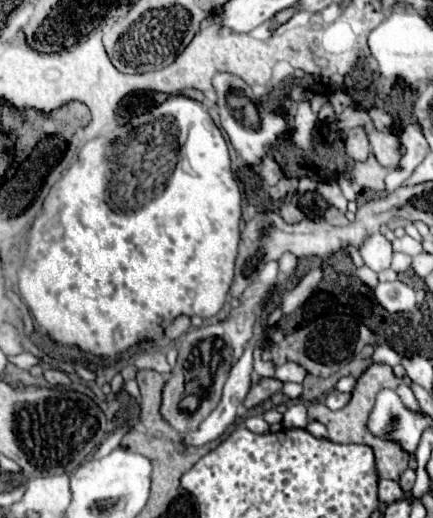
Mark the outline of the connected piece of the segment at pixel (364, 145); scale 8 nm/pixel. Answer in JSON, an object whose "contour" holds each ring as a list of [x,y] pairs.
{"contour":[[[353,128],[349,130],[347,138],[345,138],[345,150],[347,156],[355,162],[365,162],[369,152],[371,152],[371,144],[369,144],[369,136],[365,132],[365,128]]]}

